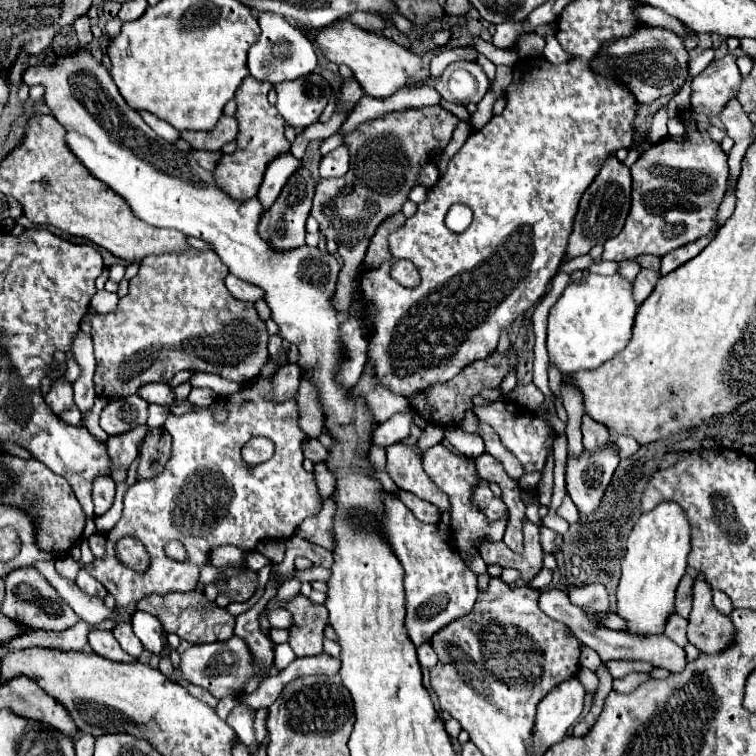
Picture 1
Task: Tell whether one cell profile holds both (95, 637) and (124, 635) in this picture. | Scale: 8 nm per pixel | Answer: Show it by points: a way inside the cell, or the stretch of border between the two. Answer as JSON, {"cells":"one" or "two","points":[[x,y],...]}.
{"cells":"two","points":[[112,631],[119,645],[133,657],[138,658]]}

